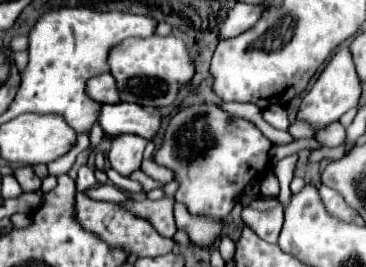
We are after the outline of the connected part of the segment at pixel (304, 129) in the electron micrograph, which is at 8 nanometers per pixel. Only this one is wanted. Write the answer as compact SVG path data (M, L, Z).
M295 119L293 125L289 127L289 133L291 133L293 137L311 137L311 135L313 135L313 125L307 123L307 121Z

